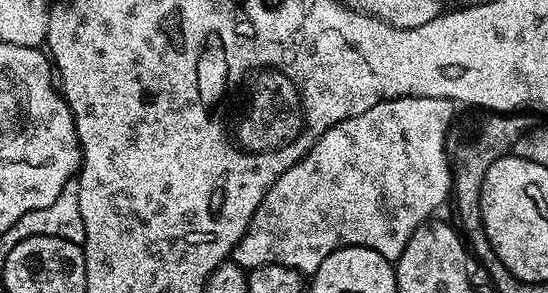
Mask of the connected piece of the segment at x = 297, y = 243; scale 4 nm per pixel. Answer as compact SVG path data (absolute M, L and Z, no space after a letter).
M394 98L369 108L369 112L365 112L361 116L353 116L326 130L317 140L317 144L313 144L311 151L297 164L293 164L293 168L289 168L289 172L282 174L267 189L267 195L261 200L261 204L249 224L247 234L232 250L230 261L236 262L247 272L254 270L256 266L287 266L288 269L297 270L304 276L311 276L321 264L321 260L325 260L325 256L329 256L343 246L373 248L377 252L381 252L381 256L398 260L405 252L413 232L420 229L434 215L431 213L446 198L448 201L449 195L452 193L449 150L447 154L447 129L451 126L451 109L453 109L453 103L449 98Z

